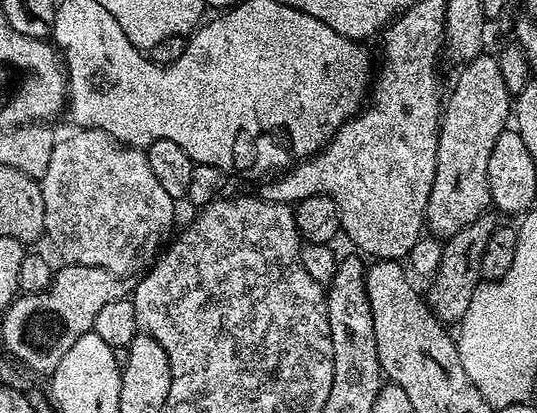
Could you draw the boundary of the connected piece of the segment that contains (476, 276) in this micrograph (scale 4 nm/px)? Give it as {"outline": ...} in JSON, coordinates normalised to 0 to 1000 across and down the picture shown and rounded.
{"outline":[[[905,513],[890,523],[862,562],[847,562],[847,571],[827,579],[821,627],[814,656],[803,668],[806,683],[799,692],[795,729],[801,751],[812,760],[823,785],[857,782],[858,768],[870,755],[870,736],[877,736],[877,717],[885,695],[898,680],[896,613],[907,600],[907,581],[914,581],[914,562],[922,554],[916,516]]]}

